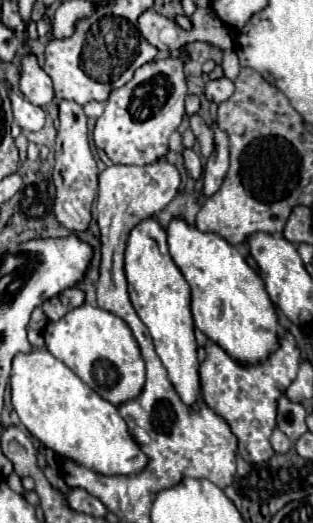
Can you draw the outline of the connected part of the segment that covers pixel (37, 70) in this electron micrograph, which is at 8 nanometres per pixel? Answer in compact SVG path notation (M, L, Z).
M34 54L20 56L20 80L18 80L20 92L28 102L34 106L46 106L54 98L52 80L50 76L40 68L38 58Z

